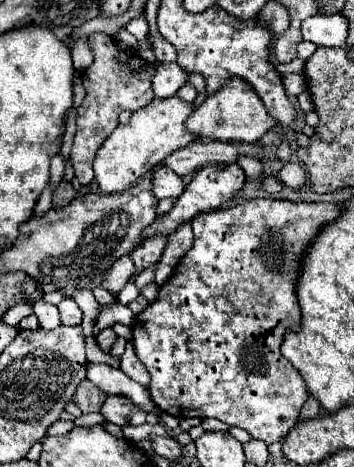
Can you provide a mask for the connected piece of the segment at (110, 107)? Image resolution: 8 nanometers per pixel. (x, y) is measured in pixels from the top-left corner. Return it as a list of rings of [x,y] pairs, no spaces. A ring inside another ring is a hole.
[[[92,33],[88,37],[88,45],[94,53],[94,63],[82,75],[86,97],[84,103],[78,107],[78,117],[76,117],[78,129],[70,153],[70,159],[74,163],[74,173],[82,185],[92,181],[94,153],[98,151],[98,145],[102,145],[102,141],[108,137],[108,133],[114,131],[114,127],[118,125],[118,115],[124,109],[130,111],[142,109],[154,99],[152,75],[156,69],[156,65],[140,59],[138,53],[122,53],[118,45],[114,45],[114,39],[106,33]],[[126,61],[130,61],[130,65],[126,65]]]

